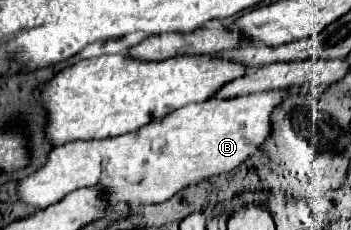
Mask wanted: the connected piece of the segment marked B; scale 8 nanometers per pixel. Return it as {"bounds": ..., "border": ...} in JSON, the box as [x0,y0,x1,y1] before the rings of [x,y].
{"bounds":[17,84,327,208],"border":[[[305,84],[287,90],[255,92],[227,100],[211,98],[201,104],[189,104],[183,110],[165,116],[163,120],[155,120],[139,128],[137,132],[103,140],[75,140],[57,146],[41,170],[17,184],[19,198],[31,206],[47,208],[47,204],[63,200],[69,192],[103,184],[111,196],[119,196],[123,202],[165,202],[183,188],[197,186],[199,182],[205,182],[213,176],[237,170],[247,158],[257,154],[271,134],[273,110],[287,96],[309,92],[317,96],[325,90],[327,84]]]}

